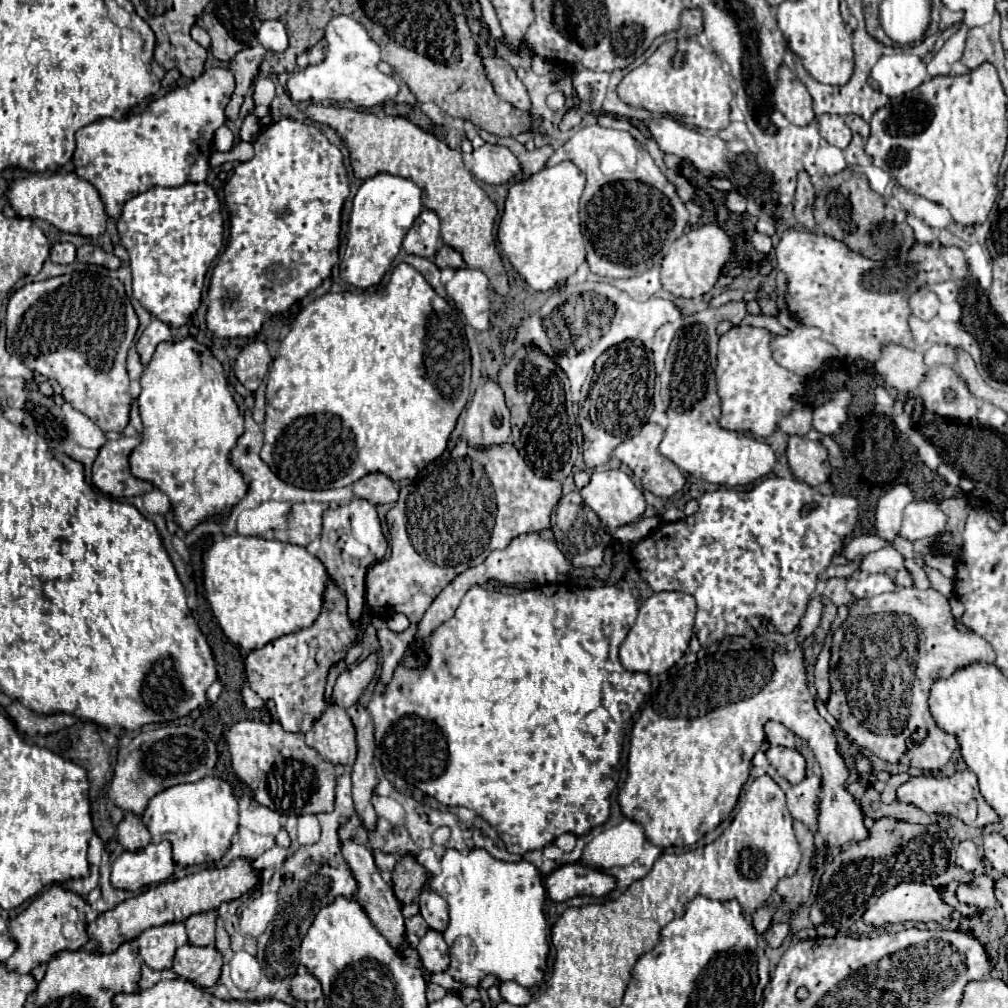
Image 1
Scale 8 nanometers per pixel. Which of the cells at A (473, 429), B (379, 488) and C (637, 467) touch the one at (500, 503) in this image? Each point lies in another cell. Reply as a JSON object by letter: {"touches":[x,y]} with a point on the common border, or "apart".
{"A":{"touches":[484,448]},"B":{"touches":[397,497]},"C":"apart"}

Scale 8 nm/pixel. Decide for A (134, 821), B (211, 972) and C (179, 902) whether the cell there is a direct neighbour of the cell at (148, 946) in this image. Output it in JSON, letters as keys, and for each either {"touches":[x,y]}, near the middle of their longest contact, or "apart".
{"A":"apart","B":{"touches":[174,954]},"C":{"touches":[159,925]}}

